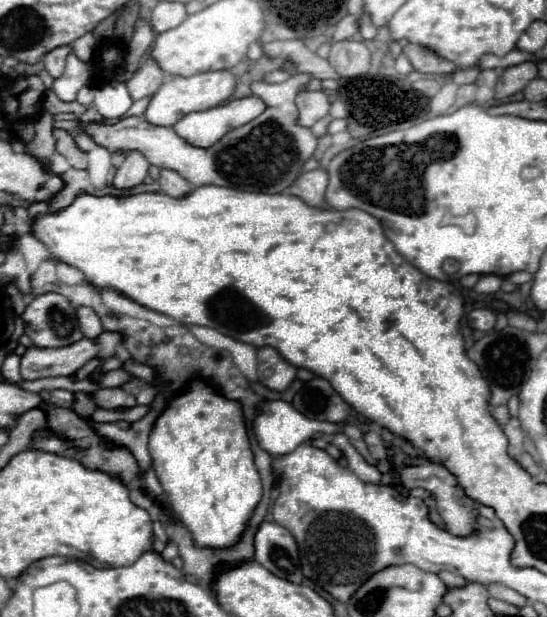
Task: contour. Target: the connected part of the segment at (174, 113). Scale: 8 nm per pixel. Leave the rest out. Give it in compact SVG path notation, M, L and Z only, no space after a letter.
M228 70L202 72L202 74L194 74L190 78L174 76L166 84L162 84L162 88L152 96L152 100L144 112L144 118L154 126L174 126L188 112L208 110L208 108L214 108L214 106L226 102L234 92L234 84L236 84L236 80Z

